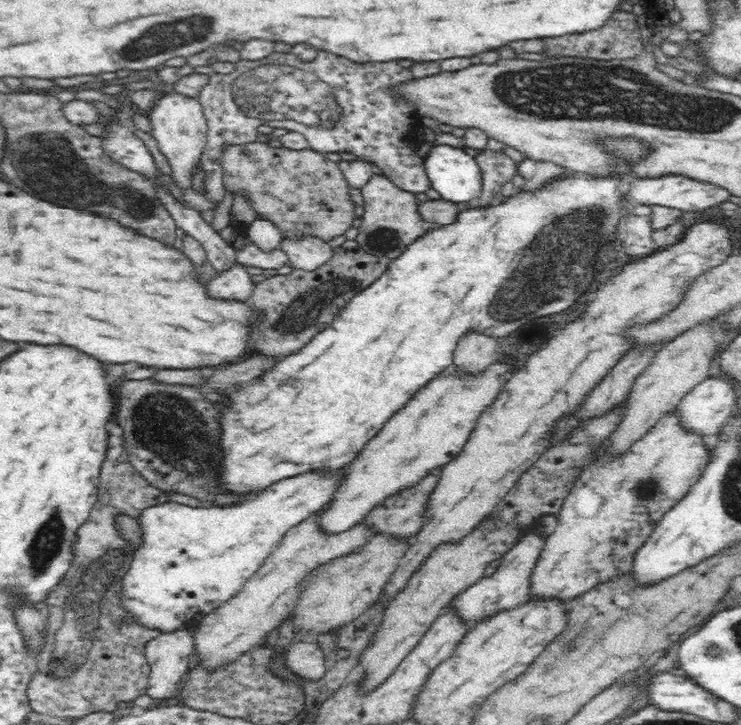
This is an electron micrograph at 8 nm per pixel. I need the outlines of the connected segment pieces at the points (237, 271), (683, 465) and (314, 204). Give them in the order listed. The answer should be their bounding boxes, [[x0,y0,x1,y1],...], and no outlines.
[[208,263,256,301],[527,412,709,602],[220,142,354,241]]

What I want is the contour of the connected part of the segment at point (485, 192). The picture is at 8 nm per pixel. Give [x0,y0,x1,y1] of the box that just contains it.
[473,149,518,207]

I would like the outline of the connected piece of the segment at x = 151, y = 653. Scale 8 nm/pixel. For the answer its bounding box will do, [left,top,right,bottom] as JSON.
[144,627,192,698]

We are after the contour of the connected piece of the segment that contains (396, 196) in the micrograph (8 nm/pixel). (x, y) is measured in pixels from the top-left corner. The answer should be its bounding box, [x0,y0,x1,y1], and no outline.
[359,175,434,248]

